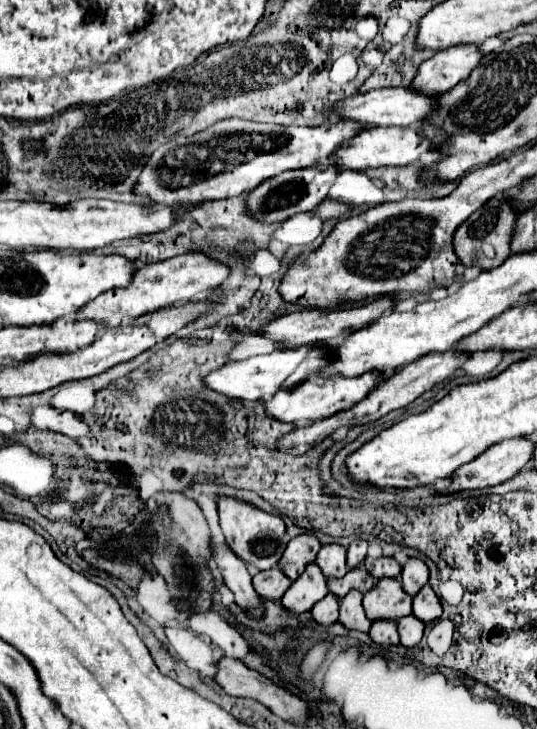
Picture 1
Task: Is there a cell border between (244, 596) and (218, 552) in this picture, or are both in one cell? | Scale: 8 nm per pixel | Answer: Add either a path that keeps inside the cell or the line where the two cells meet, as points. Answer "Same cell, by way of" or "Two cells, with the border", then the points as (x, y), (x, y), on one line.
Same cell, by way of (248, 592)

